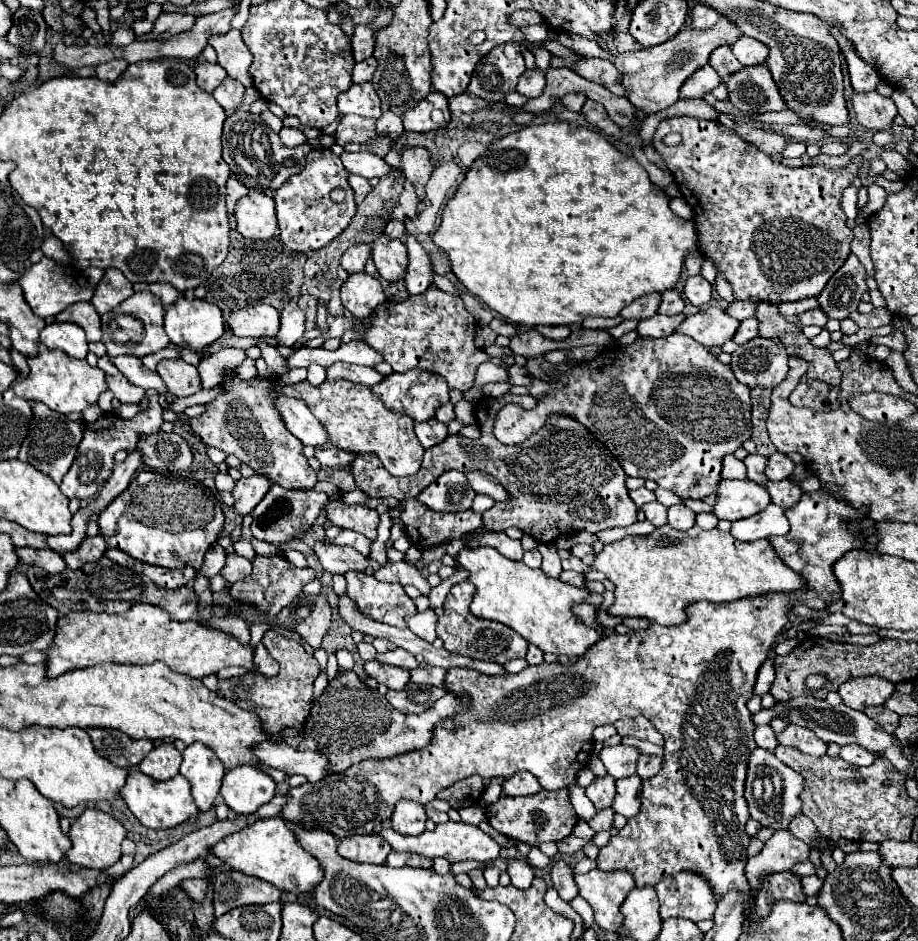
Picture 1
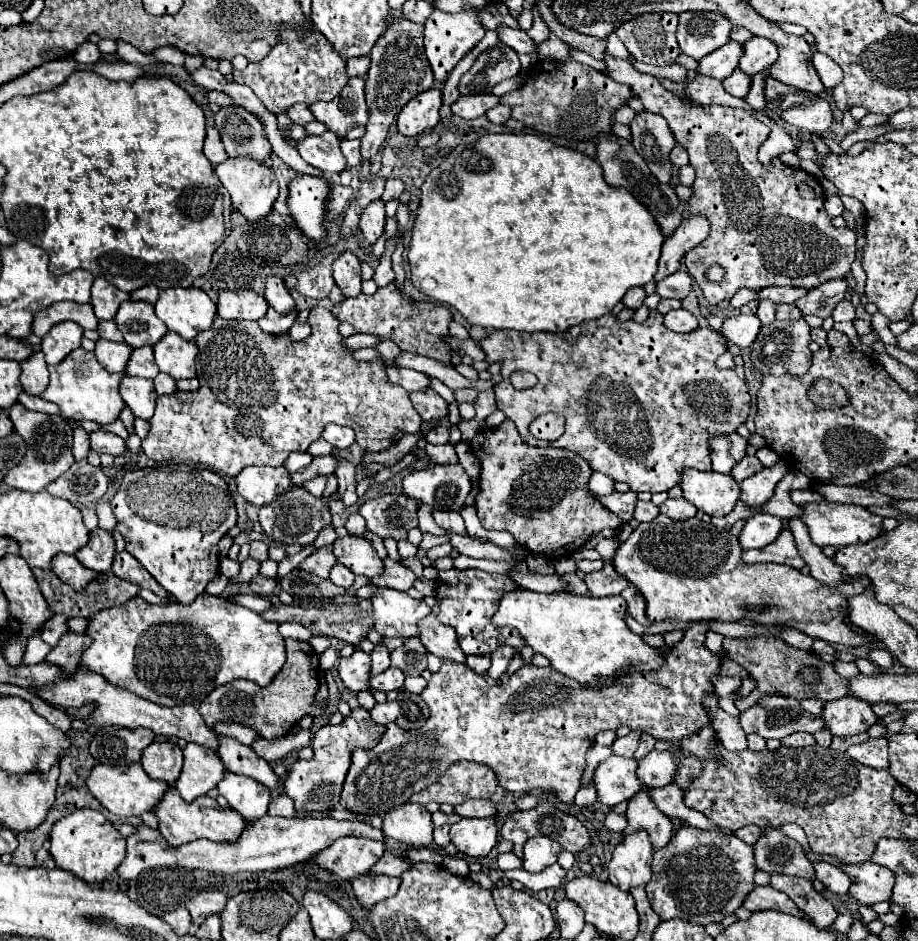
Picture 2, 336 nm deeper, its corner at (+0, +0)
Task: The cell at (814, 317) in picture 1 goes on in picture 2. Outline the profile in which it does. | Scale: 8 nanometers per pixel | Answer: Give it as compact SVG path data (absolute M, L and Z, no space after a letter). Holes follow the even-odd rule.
M776 305L776 319L796 321L800 317L802 317L802 313L800 313L800 309L796 309L796 305Z

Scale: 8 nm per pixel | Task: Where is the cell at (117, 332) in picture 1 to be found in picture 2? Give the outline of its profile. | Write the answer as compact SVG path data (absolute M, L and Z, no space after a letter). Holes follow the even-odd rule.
M124 301L114 317L114 323L130 347L156 345L166 333L166 325L156 317L154 305L146 301Z

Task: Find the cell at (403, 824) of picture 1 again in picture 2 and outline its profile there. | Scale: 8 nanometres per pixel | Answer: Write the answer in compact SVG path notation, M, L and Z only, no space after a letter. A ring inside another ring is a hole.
M406 803L384 815L382 831L386 837L406 843L408 847L432 845L432 815L424 805Z

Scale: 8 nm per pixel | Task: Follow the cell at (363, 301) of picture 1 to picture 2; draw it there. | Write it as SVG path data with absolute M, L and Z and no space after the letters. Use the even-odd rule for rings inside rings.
M346 251L334 261L334 281L344 297L358 297L362 293L360 261L354 253Z

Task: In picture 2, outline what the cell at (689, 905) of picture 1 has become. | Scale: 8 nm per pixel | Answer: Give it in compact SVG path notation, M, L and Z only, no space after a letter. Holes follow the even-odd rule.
M680 827L670 843L654 853L652 879L646 893L652 909L660 919L684 919L690 923L720 923L726 915L742 905L744 897L754 885L754 853L738 837L720 835L718 831L704 831L696 827Z

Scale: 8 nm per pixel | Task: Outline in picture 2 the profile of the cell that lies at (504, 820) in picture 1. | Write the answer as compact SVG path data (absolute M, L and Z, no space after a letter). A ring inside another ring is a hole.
M542 791L540 799L538 799L538 805L530 811L514 811L512 815L506 817L500 833L504 839L512 841L514 843L514 849L512 853L522 857L522 849L524 849L524 843L530 839L530 837L536 837L536 835L546 835L550 839L554 839L556 843L560 843L562 849L568 849L572 853L578 853L586 847L588 843L588 829L572 815L572 813L566 813L562 809L558 809L548 797L556 797L556 793L552 791Z

